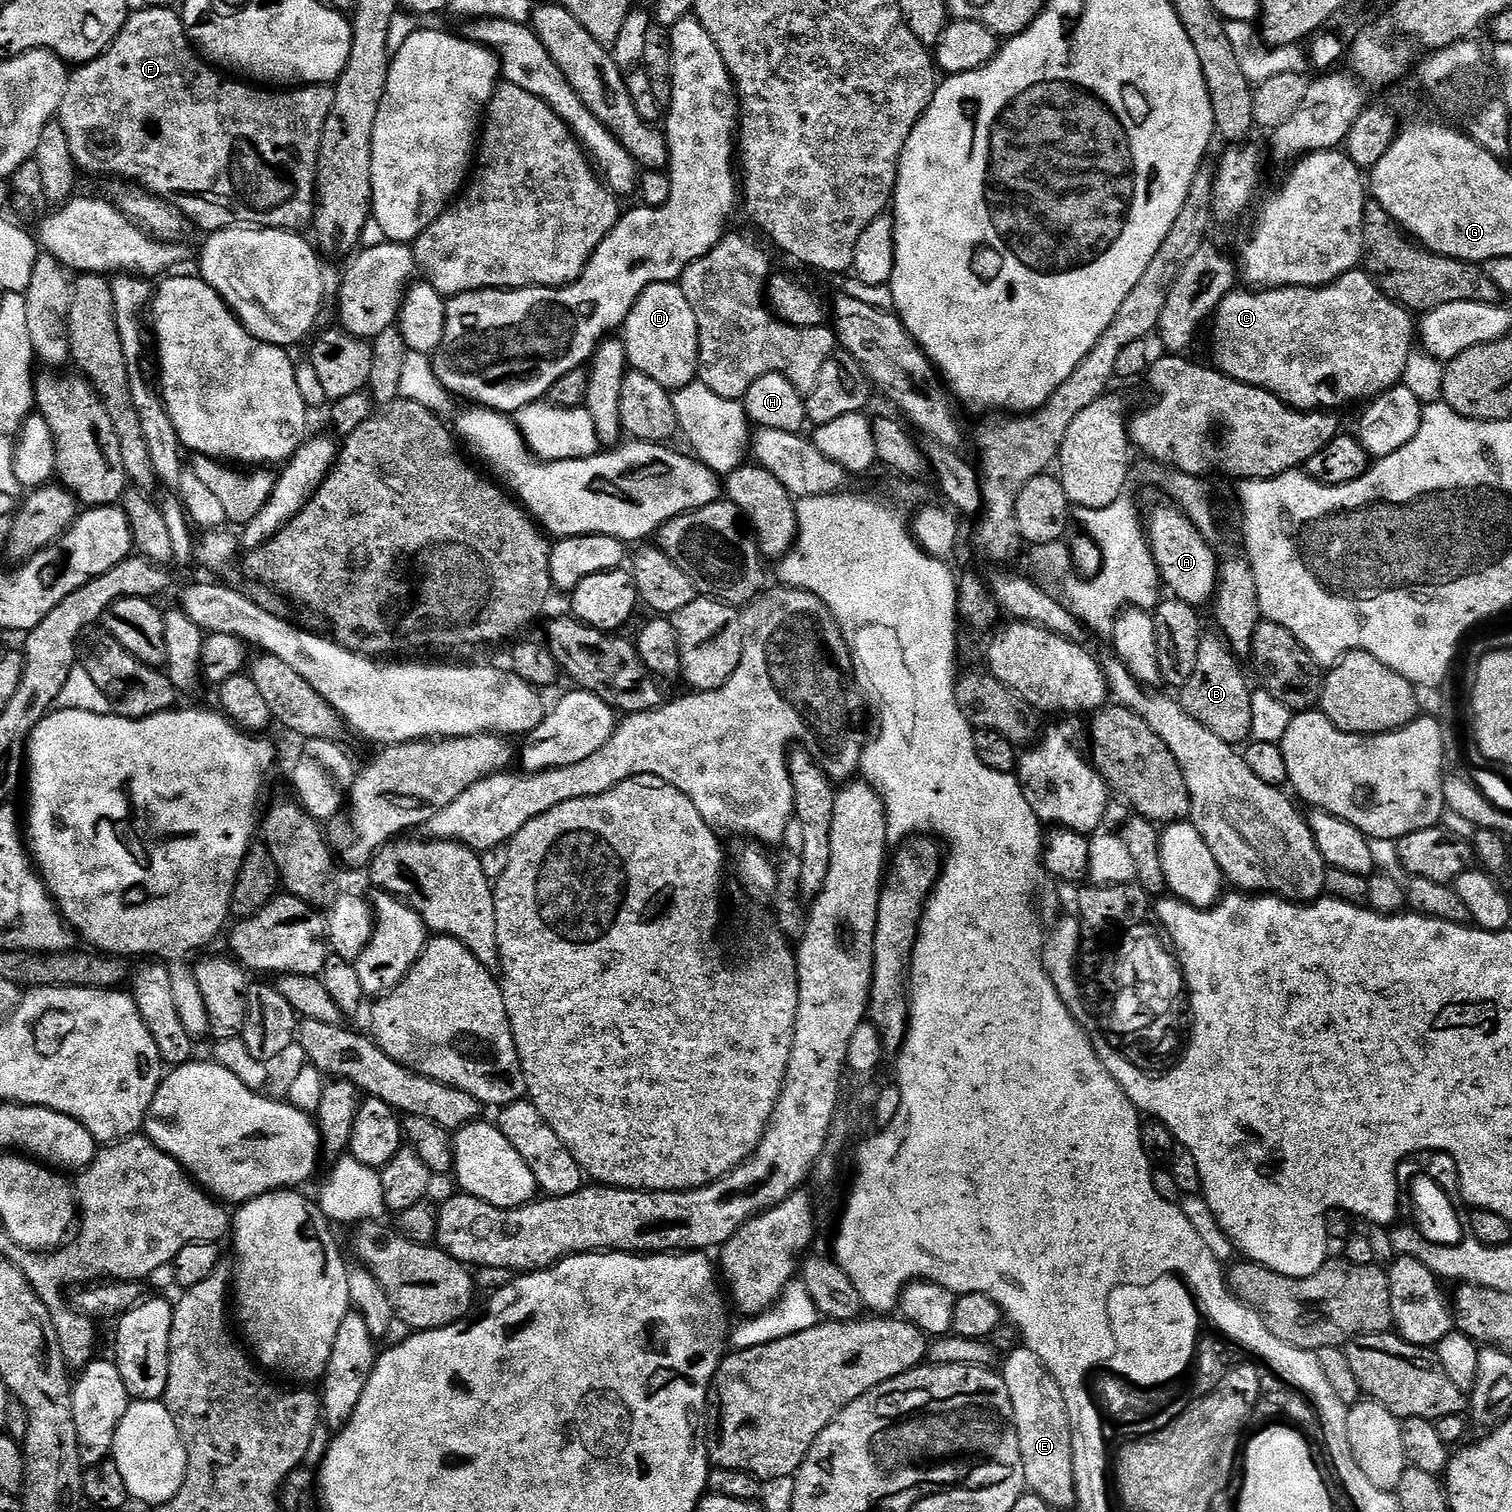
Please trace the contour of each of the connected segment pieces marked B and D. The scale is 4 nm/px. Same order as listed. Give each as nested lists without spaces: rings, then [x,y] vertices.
[[[1219,634],[1205,635],[1198,646],[1198,654],[1179,685],[1180,705],[1210,734],[1222,738],[1222,742],[1240,746],[1252,736],[1252,693],[1248,680],[1240,669],[1238,657]]]
[[[679,283],[652,284],[637,297],[622,325],[624,358],[629,369],[654,378],[669,390],[691,383],[696,376],[696,319]]]

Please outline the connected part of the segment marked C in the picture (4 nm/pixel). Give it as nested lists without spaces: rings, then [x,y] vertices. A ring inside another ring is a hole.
[[[1364,270],[1343,272],[1325,284],[1328,284],[1325,288],[1316,288],[1320,286],[1268,286],[1263,290],[1248,290],[1252,292],[1239,292],[1239,290],[1227,292],[1220,299],[1220,305],[1210,320],[1213,360],[1211,363],[1231,380],[1265,388],[1268,392],[1273,392],[1279,400],[1284,400],[1292,407],[1301,410],[1340,410],[1347,400],[1352,400],[1355,396],[1369,395],[1368,397],[1371,397],[1373,394],[1379,394],[1399,385],[1403,378],[1403,370],[1406,368],[1407,356],[1414,350],[1414,344],[1412,344],[1412,336],[1414,340],[1413,313],[1400,301],[1389,296]]]

